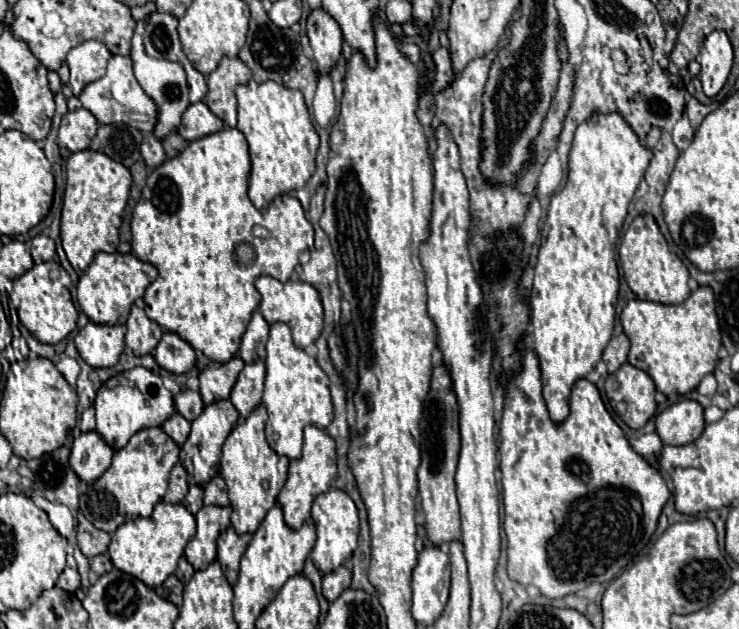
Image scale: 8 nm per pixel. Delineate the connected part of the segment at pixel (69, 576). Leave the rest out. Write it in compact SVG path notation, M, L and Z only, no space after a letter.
M66 568L66 570L60 574L56 586L62 588L62 590L66 590L66 592L76 592L76 590L80 588L80 575L78 570Z

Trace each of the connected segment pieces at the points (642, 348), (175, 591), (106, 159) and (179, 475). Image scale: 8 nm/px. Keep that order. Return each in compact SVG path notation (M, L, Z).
M700 286L682 304L660 304L650 300L630 300L620 314L624 334L630 340L628 362L650 374L664 394L686 394L716 368L720 350L720 324L710 286Z
M168 576L164 580L164 584L160 584L156 588L156 594L166 598L166 600L170 600L176 606L180 606L182 604L182 590L184 590L184 584L176 576Z
M80 150L68 158L60 236L68 262L76 272L86 270L96 252L116 252L118 226L130 194L130 184L130 170L102 152Z
M178 462L174 468L172 468L172 474L170 474L170 482L168 482L168 490L166 490L166 496L164 496L164 502L182 502L184 496L188 492L188 482L186 482L186 470L184 466Z

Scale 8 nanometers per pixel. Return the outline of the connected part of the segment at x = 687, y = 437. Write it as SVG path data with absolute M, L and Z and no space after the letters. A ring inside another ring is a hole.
M682 400L656 416L656 432L660 440L672 446L694 442L704 426L704 408L696 400Z

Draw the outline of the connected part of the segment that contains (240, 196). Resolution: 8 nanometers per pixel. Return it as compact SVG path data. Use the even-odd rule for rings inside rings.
M222 128L220 132L214 132L214 134L208 134L204 138L198 138L194 142L190 142L178 156L166 160L164 164L160 164L158 168L154 168L150 174L148 174L148 180L146 180L146 186L142 190L142 198L138 200L138 204L134 206L134 212L132 212L132 222L130 222L130 228L132 228L132 252L144 260L144 262L150 262L156 266L158 270L158 278L146 288L146 294L144 294L144 302L146 302L146 312L148 312L148 318L158 322L164 330L168 332L176 332L180 338L184 338L194 350L200 350L204 352L204 356L208 356L210 360L214 362L228 362L238 346L240 346L240 338L250 322L250 316L252 312L256 310L256 306L260 304L260 294L256 292L254 288L254 280L258 276L272 276L280 282L286 282L294 270L294 266L298 264L298 254L302 250L308 248L308 244L312 244L314 240L314 228L310 224L310 220L304 216L304 210L302 210L302 204L298 198L290 196L290 194L282 194L282 196L276 196L270 206L266 210L258 210L246 190L248 190L248 184L246 184L246 178L250 174L250 158L248 158L248 144L246 144L246 138L244 134L238 130L238 128ZM254 226L262 226L268 230L268 236L266 238L258 238L254 236Z

